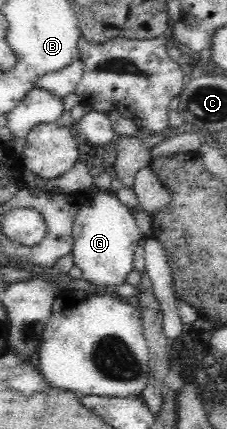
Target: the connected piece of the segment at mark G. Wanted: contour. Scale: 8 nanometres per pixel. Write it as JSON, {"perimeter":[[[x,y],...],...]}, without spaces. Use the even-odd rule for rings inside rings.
{"perimeter":[[[97,190],[82,197],[83,204],[76,215],[73,227],[74,265],[81,269],[82,279],[99,287],[119,287],[134,270],[133,254],[144,236],[136,225],[136,219],[117,200],[112,192]]]}

